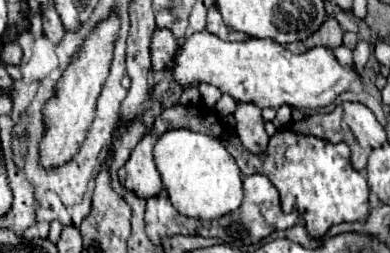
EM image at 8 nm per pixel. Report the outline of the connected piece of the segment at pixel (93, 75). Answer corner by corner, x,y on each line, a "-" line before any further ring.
110,17
104,23
100,23
96,27
96,31
86,39
84,49
80,53
80,57
68,67
68,71
64,73
64,77
58,83
58,91
56,95
44,105
44,115
46,115
46,135
40,143
40,151
42,151
42,165
44,167
56,167
62,165
66,161
70,161
80,143
86,137
86,131
94,119
94,107
96,107
96,99
100,95
102,83
106,81
108,69
110,69
110,61
112,61
112,47
114,47
114,39
118,35
118,19

